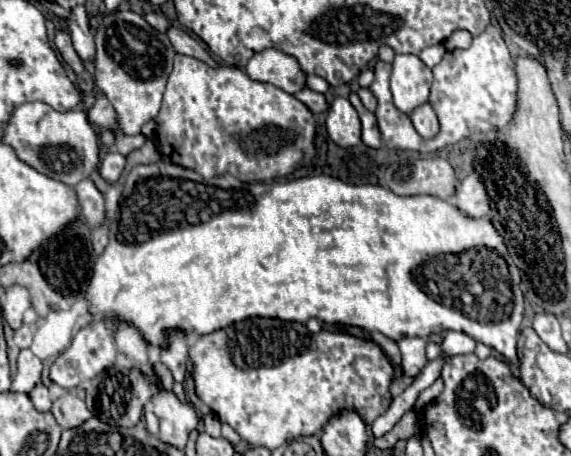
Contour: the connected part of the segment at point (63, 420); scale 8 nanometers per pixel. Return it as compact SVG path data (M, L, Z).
M63 394L61 398L57 398L53 402L53 408L51 408L55 420L59 422L61 428L77 428L81 426L85 420L89 420L93 414L87 410L85 402L77 396L77 394Z

